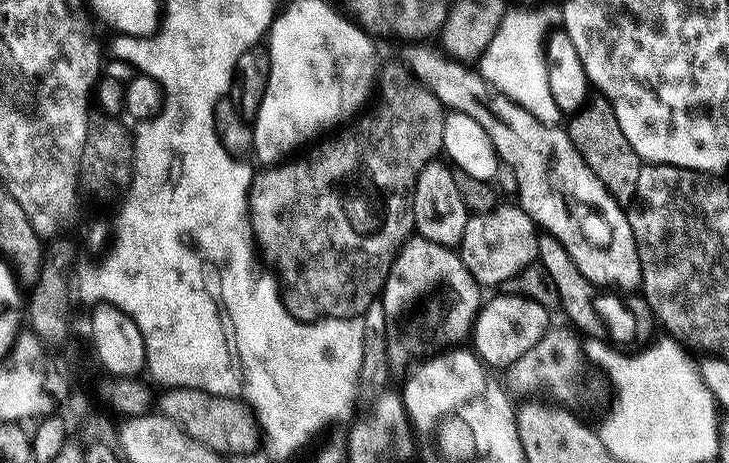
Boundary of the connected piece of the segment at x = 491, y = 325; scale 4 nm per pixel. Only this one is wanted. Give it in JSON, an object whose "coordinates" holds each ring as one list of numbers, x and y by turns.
{"coordinates":[[494,295,492,301,485,303,476,315,476,325,472,328,470,337,474,345,474,351,485,365,497,370,513,364,526,350,533,348,550,327,549,309,544,308,538,302,528,297]]}

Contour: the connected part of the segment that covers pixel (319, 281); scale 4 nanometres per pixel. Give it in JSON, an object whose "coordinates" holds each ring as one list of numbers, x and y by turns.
{"coordinates":[[392,60,385,68,383,65,379,69,378,87,374,92,374,103,363,115,353,119,347,126,325,135,319,142,313,143,307,151,300,154,305,154,305,156,297,155,295,158,285,159,275,166,261,167,253,175,252,185,248,188,248,209,246,211,250,225,250,235,259,255,261,252,264,255,265,262,276,271,276,280,280,283,278,295,284,302,284,309,296,320,315,322,317,320,360,318,363,317,364,311,383,293,384,283,388,277,388,272,392,268,392,263,396,261,396,255,400,253,400,247,408,241,409,236,413,235,416,227,414,222,414,190,418,182,418,174,422,174,422,170,427,164,441,155,444,147,445,115,445,105,440,104,438,98,435,97,425,82,415,75,409,65,404,62,399,64,398,61]]}

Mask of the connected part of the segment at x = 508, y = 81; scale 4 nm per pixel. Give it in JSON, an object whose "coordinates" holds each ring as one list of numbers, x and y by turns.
{"coordinates":[[505,11,500,28,478,61,478,72,499,95,510,97,515,104,522,105,527,112,547,124,559,125,562,114,550,94,546,59,549,32,550,27,540,12]]}

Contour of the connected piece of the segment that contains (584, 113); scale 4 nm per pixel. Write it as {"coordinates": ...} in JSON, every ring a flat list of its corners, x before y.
{"coordinates":[[599,94,593,95,569,120,572,121,566,124,566,131,586,166,590,166,615,203,631,205,636,200,636,183,642,161,634,146,626,142,626,134,622,134,622,126,618,126,618,118,610,101]]}

